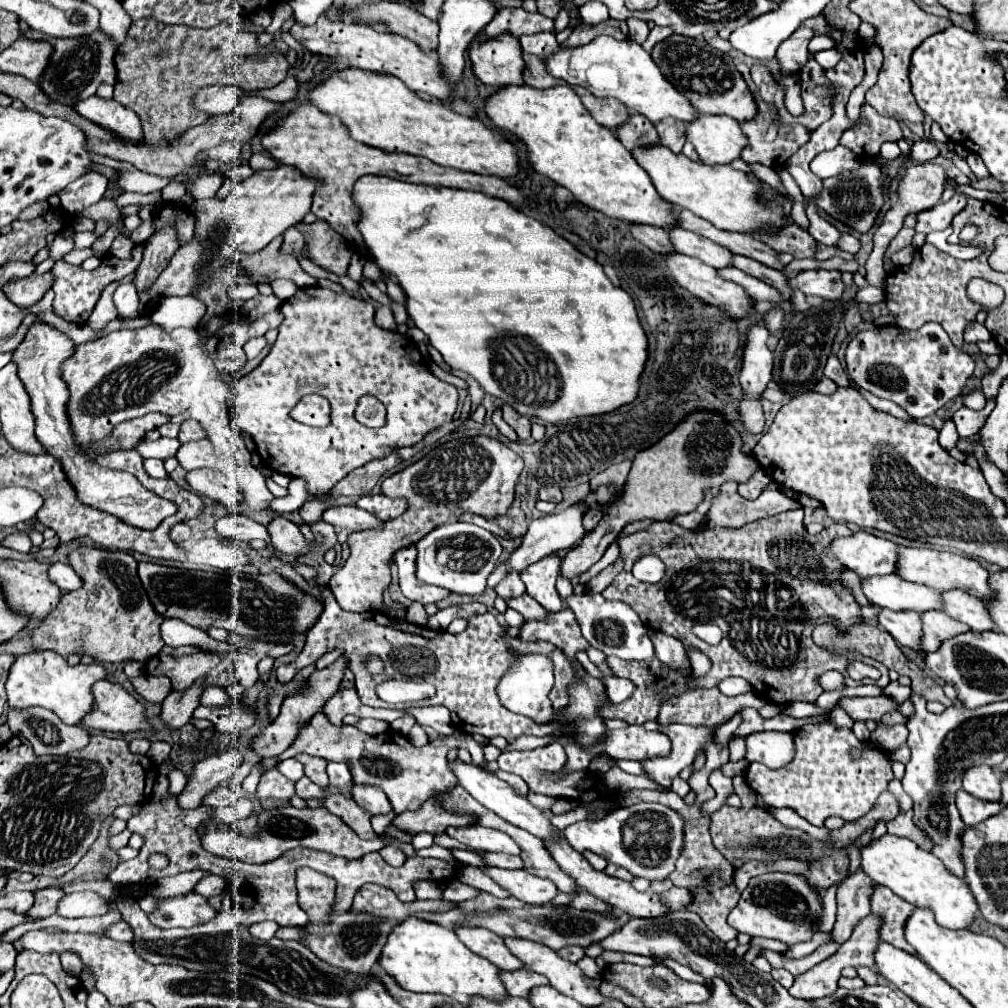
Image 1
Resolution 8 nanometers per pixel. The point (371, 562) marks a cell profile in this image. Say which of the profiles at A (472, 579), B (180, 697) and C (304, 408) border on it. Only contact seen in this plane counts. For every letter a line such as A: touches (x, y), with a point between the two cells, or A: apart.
A: touches (434, 528)
B: apart
C: apart

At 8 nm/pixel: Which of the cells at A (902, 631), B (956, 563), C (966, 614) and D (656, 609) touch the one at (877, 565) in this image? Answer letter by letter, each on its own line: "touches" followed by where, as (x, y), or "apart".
A: apart
B: touches (895, 559)
C: apart
D: touches (833, 554)

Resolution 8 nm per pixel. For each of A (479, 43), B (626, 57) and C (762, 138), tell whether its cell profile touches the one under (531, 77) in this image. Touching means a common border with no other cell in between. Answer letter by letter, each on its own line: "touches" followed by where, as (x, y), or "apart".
A: touches (523, 68)
B: touches (544, 66)
C: apart

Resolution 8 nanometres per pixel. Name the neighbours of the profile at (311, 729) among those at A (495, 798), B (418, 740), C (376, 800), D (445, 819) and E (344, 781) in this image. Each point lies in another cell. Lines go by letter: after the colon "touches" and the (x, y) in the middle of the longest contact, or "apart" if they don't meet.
A: touches (452, 772)
B: touches (414, 744)
C: touches (380, 789)
D: touches (416, 808)
E: touches (346, 765)

